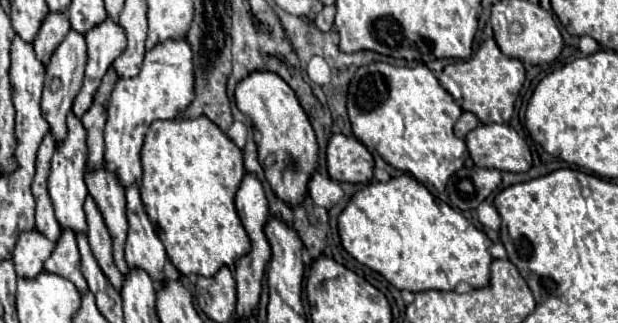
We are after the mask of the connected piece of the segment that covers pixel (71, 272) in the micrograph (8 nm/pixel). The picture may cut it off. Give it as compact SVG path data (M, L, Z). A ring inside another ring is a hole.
M62 230L62 236L60 236L54 252L44 262L44 270L70 280L78 288L80 294L88 292L86 280L80 272L80 254L78 254L78 248L76 248L76 234L74 232Z

